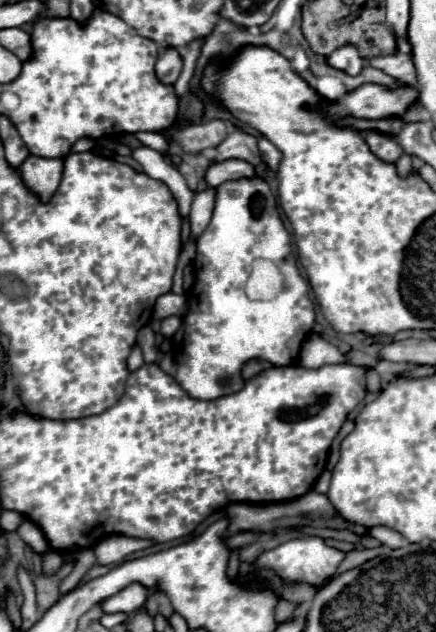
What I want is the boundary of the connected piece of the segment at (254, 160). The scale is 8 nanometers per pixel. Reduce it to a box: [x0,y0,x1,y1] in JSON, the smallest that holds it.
[212,128,264,176]

